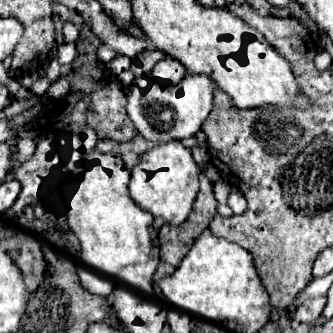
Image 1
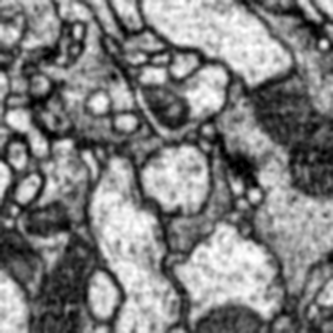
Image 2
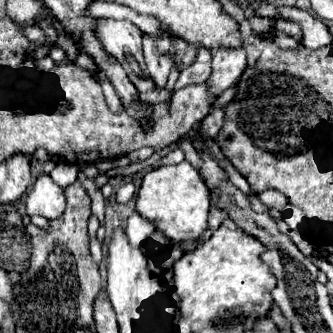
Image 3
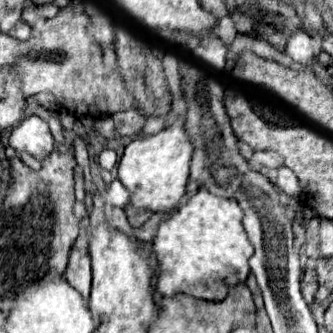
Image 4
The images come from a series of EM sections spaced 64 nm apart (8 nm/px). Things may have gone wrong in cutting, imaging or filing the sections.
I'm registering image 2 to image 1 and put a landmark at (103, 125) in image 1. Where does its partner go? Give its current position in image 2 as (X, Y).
(112, 117)

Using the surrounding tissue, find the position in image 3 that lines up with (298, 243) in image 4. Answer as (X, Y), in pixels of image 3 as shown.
(322, 273)

